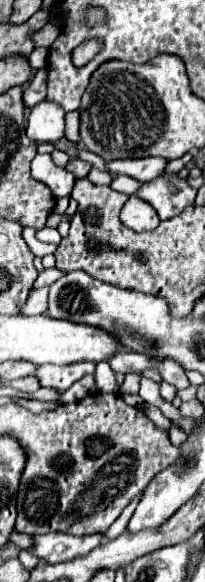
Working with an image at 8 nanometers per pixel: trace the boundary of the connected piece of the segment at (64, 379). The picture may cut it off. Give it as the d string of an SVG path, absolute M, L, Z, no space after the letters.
M95 363L39 365L35 369L35 377L39 379L41 387L51 387L51 389L57 389L59 393L65 393L75 381L79 381L83 375L93 371L95 371Z

